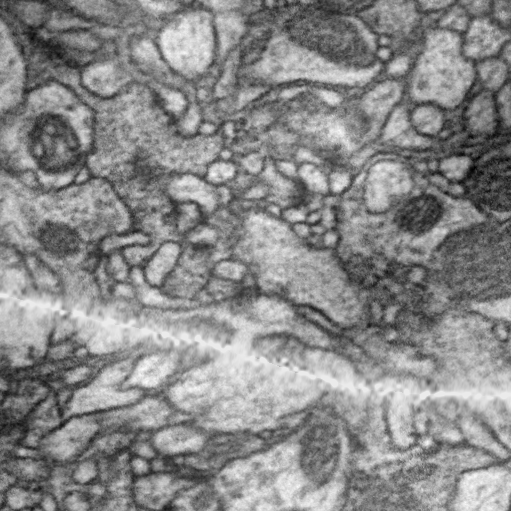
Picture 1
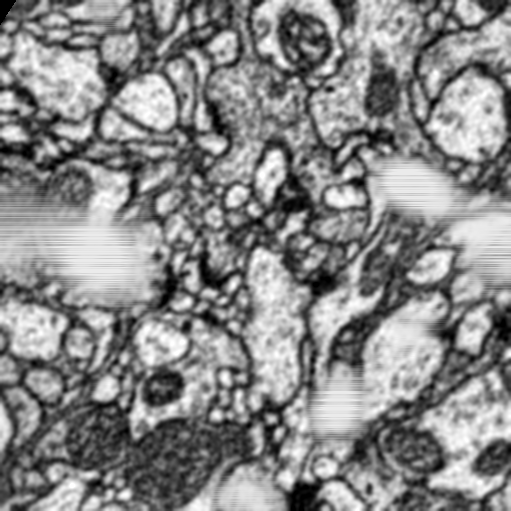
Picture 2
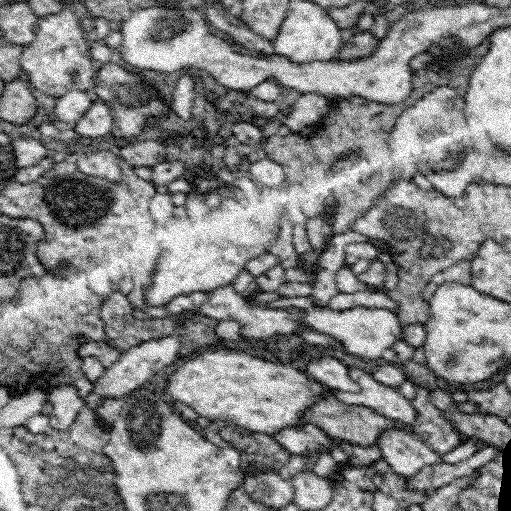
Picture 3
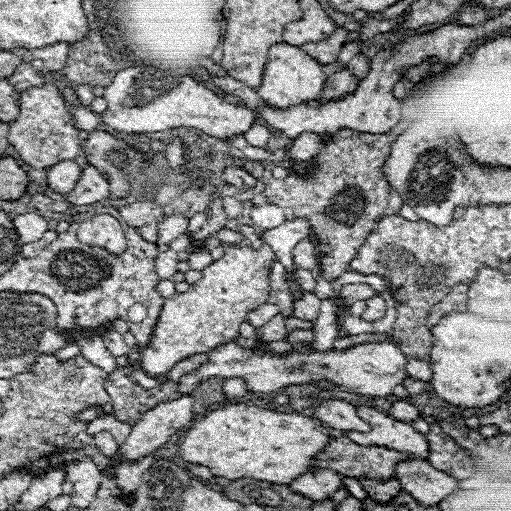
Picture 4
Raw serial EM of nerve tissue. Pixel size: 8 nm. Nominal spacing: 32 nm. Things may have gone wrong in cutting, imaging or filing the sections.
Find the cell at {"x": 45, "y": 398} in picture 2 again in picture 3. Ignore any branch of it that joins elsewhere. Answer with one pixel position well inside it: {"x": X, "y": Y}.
{"x": 18, "y": 106}

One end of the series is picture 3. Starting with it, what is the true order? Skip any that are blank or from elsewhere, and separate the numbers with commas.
3, 4, 1, 2

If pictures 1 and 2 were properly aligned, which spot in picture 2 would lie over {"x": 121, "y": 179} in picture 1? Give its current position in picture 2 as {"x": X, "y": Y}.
{"x": 297, "y": 117}

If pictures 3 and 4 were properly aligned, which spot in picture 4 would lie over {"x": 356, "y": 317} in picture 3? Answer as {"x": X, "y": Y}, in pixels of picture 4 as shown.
{"x": 361, "y": 357}

